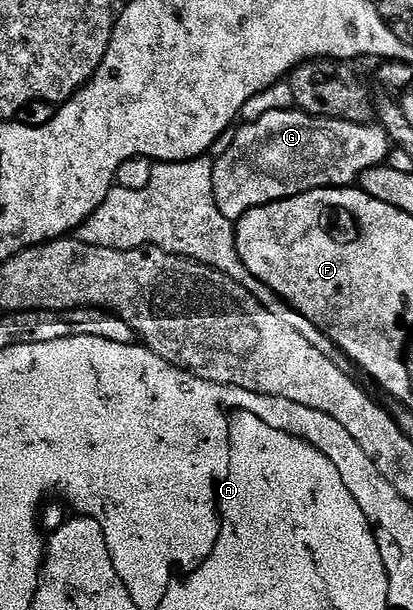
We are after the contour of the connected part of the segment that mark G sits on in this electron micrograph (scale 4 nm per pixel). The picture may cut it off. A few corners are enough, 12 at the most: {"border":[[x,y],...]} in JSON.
{"border":[[271,110],[214,159],[234,224],[384,165],[378,124]]}

